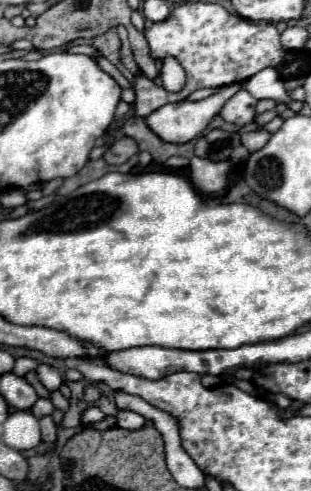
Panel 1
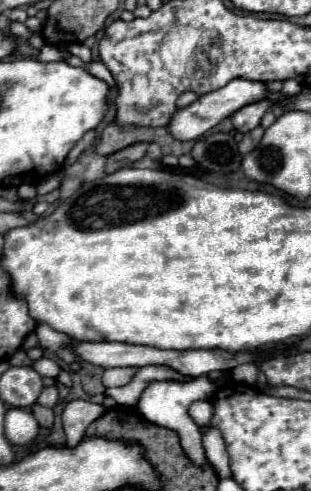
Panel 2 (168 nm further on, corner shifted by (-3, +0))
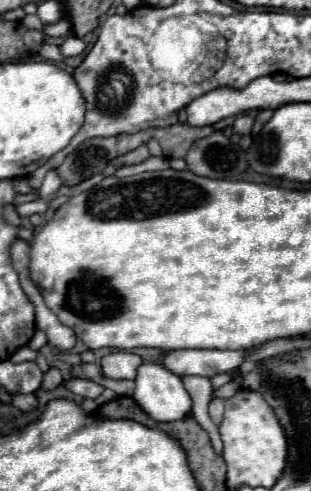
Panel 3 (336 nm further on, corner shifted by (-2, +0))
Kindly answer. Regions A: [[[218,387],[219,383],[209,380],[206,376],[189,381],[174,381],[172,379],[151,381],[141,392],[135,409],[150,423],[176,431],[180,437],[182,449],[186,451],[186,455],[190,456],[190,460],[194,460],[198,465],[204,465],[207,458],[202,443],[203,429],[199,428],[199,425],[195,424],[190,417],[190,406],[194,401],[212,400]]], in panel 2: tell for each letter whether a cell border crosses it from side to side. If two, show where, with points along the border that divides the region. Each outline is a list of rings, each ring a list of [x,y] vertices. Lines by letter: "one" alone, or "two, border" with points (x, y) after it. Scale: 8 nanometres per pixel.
A: one

